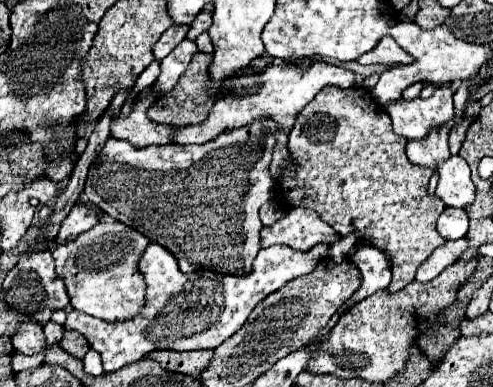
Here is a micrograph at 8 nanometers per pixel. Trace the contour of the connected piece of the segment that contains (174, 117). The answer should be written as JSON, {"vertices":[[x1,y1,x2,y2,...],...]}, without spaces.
{"vertices":[[197,52,191,60,191,64,187,66,187,70,181,74,179,82,175,84,175,88,169,92,167,98,157,98,149,110,147,116,151,120,155,120,157,124,169,124,169,126,185,126,185,124,197,124,201,120,207,118,207,114,211,112,211,106,219,100,215,96,209,96,209,74,207,74,207,66,211,62,211,54,203,54]]}

